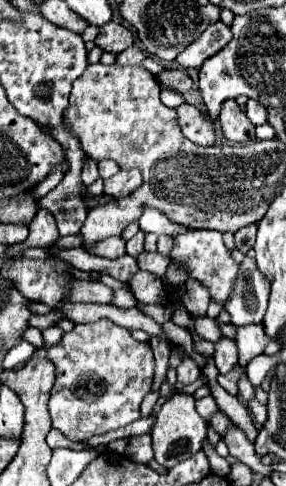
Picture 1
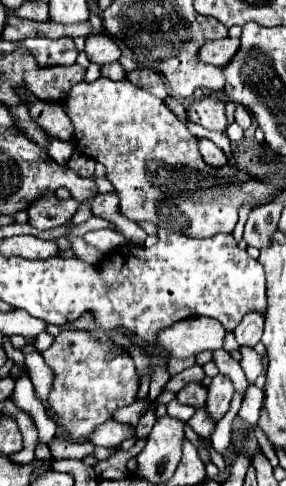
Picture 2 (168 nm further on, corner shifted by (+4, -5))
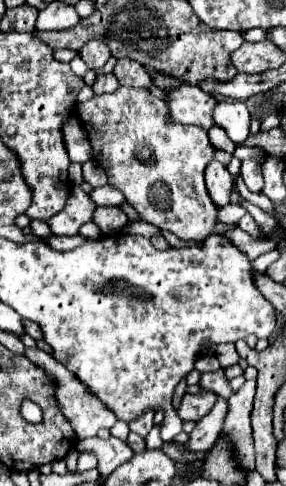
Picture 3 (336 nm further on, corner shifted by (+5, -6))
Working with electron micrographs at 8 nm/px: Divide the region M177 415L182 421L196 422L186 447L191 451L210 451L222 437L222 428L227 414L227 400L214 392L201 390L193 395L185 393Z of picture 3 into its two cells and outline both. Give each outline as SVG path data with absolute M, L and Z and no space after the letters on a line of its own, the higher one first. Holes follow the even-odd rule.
M201 390L195 395L192 393L185 394L177 411L177 415L182 421L198 422L211 411L211 407L218 400L218 396L214 392L207 390Z
M219 397L216 404L213 404L211 411L195 423L193 431L189 433L190 439L186 447L191 451L210 451L216 441L222 437L222 428L227 414L227 400Z

